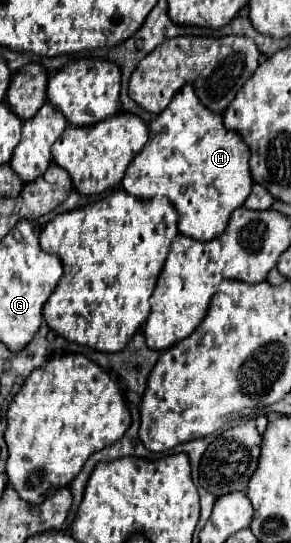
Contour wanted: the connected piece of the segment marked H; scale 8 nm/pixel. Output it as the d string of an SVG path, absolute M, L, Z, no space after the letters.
M185 85L149 125L149 141L131 161L121 181L121 189L137 199L167 197L177 215L179 231L197 241L219 237L231 213L243 205L251 193L249 173L251 151L245 141L223 127L223 117L199 103L191 85Z

